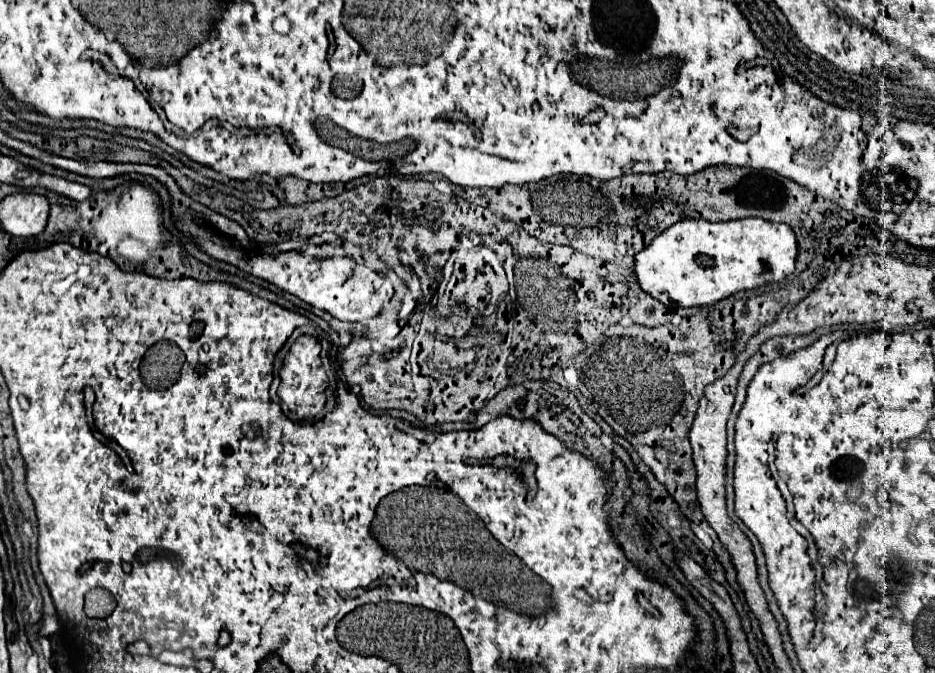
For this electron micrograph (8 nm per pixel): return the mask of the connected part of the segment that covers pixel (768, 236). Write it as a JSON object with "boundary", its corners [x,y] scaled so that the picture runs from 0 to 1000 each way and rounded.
{"boundary":[[[729,325],[708,343],[693,370],[680,379],[680,412],[684,426],[710,453],[764,453],[789,432],[836,418],[849,406],[851,382],[851,349],[839,331],[817,325],[787,325],[770,331]]]}

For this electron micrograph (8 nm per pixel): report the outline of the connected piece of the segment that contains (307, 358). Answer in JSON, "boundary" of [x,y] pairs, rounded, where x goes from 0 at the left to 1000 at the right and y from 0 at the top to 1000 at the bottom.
{"boundary":[[[321,498],[310,522],[304,527],[304,536],[299,542],[299,575],[297,575],[297,590],[302,599],[319,617],[319,623],[334,623],[338,620],[347,602],[349,602],[349,578],[351,578],[351,557],[344,545],[342,533],[344,513],[338,501],[334,498]]]}

